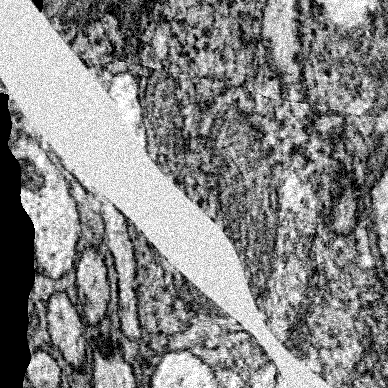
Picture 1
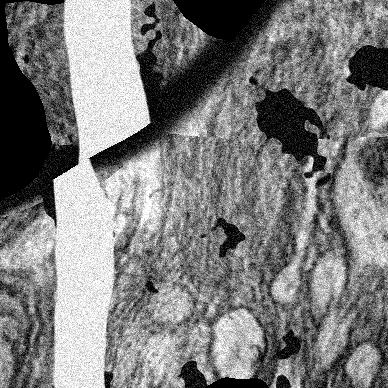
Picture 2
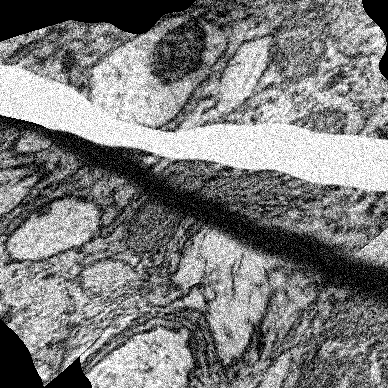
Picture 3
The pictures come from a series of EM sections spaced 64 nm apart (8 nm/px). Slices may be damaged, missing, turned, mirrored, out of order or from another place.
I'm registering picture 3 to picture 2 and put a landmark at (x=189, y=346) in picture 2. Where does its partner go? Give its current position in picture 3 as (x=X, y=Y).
(x=47, y=272)

